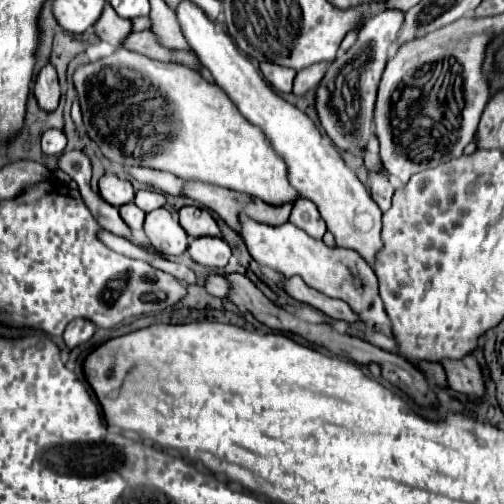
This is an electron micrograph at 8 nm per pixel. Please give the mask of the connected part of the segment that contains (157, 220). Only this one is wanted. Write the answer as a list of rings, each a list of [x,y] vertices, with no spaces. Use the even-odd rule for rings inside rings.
[[[157,208],[147,214],[145,234],[151,246],[167,256],[179,256],[189,246],[187,232],[181,228],[179,220],[167,208]]]

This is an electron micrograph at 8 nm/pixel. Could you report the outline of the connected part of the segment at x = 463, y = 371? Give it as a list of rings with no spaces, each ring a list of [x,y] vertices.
[[[471,354],[463,356],[461,360],[441,360],[441,366],[453,390],[463,392],[469,398],[479,398],[483,394],[481,366],[477,364],[477,360]]]

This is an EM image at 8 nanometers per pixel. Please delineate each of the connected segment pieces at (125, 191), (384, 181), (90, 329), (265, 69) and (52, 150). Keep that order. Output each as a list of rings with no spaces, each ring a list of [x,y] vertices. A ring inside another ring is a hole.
[[[103,176],[99,180],[99,194],[105,202],[109,202],[111,206],[117,206],[117,208],[127,202],[133,202],[133,198],[135,198],[135,190],[133,190],[131,182],[119,180],[117,176]]]
[[[385,168],[381,170],[369,170],[369,178],[371,178],[371,196],[373,200],[379,204],[379,208],[385,212],[391,206],[391,196],[395,192],[395,186],[391,184],[391,176],[385,172]]]
[[[77,318],[77,320],[73,320],[73,322],[65,328],[63,340],[65,340],[67,348],[73,350],[73,348],[77,348],[79,344],[85,344],[87,340],[91,340],[93,334],[95,334],[95,324],[91,324],[89,320]]]
[[[263,62],[261,64],[261,74],[265,76],[265,80],[281,94],[289,94],[291,92],[291,86],[293,86],[293,78],[295,78],[295,72],[289,70],[289,68],[281,68],[277,64],[269,64],[269,62]]]
[[[47,130],[41,138],[41,148],[47,156],[61,154],[65,150],[65,144],[67,144],[67,138],[61,130]]]

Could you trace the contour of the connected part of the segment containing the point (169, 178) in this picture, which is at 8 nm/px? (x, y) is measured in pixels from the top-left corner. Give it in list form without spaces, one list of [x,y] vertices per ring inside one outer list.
[[[133,166],[129,168],[129,176],[153,186],[157,192],[165,192],[165,194],[173,194],[173,196],[181,196],[181,178],[169,174],[169,172],[161,172],[161,170],[153,170],[153,168],[143,168],[143,166]]]

